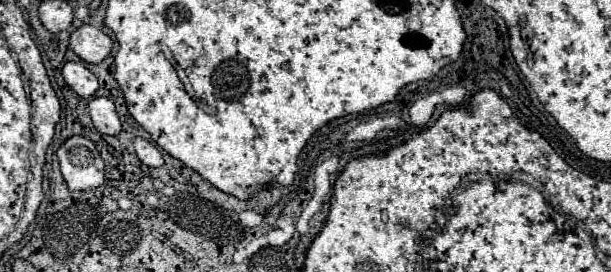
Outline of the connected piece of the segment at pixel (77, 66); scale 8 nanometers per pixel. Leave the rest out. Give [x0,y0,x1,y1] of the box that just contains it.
[63,62,99,98]

